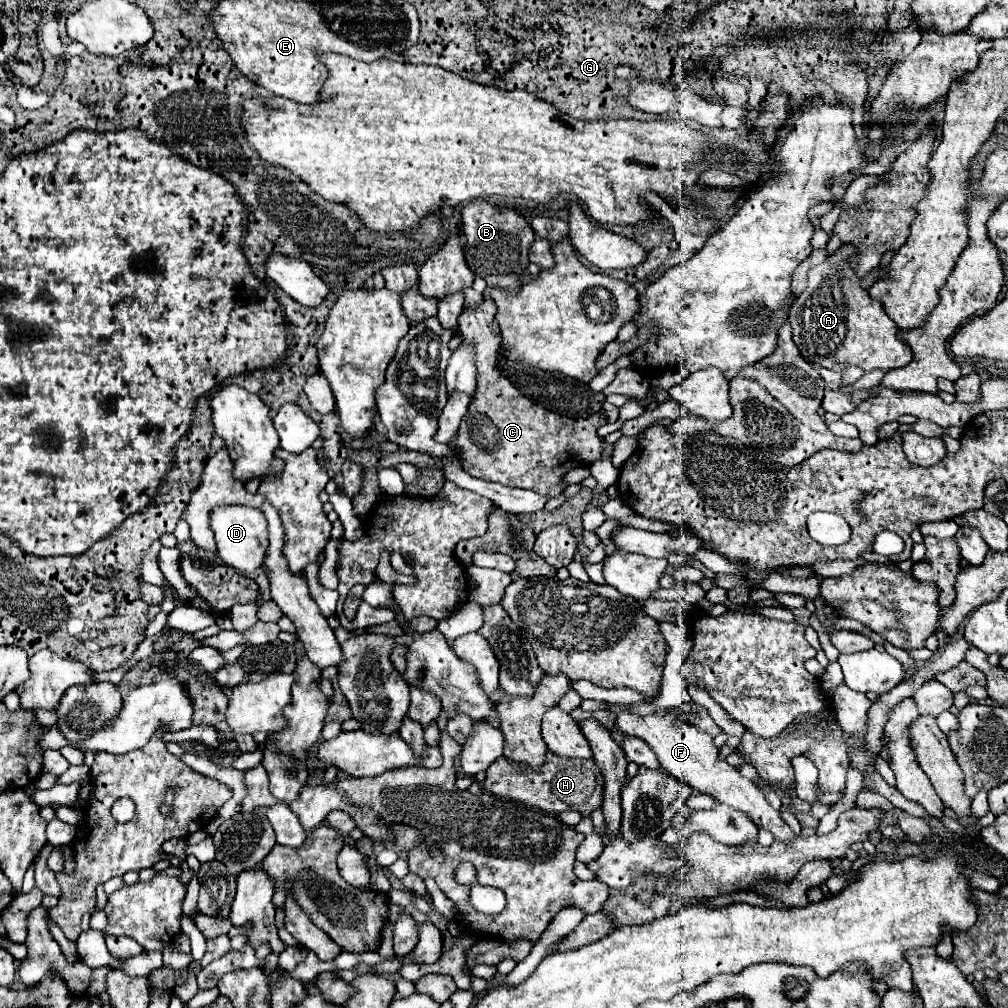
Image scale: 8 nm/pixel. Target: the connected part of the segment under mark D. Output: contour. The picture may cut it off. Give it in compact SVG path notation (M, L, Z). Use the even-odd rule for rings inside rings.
M216 506L210 512L210 528L214 532L216 550L222 562L242 574L250 574L264 564L266 548L268 548L268 530L266 518L258 508L250 506Z

